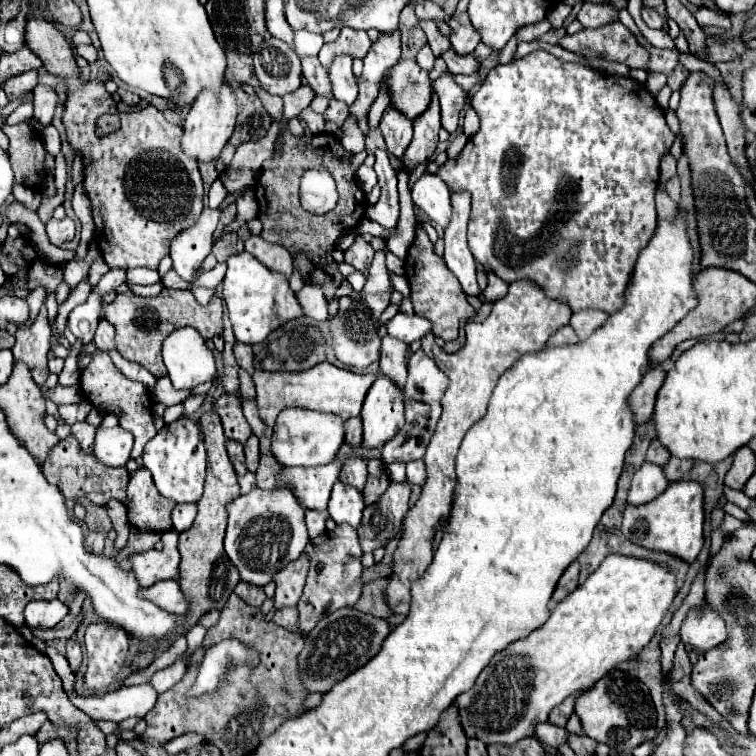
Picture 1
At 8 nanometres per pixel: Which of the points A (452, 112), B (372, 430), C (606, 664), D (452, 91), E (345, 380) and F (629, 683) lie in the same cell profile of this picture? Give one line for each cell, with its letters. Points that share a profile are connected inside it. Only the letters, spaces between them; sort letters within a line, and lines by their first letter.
A D
B
C
E
F

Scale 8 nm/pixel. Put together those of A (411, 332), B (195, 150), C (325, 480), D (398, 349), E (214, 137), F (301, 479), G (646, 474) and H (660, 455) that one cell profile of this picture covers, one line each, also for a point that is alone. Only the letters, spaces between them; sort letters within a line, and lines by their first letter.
A
B E
C F
D
G
H

